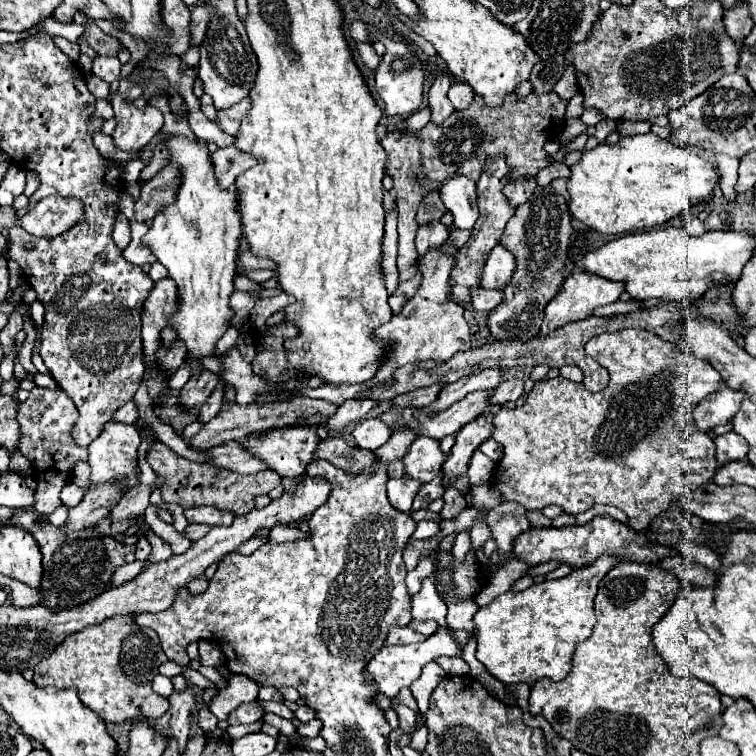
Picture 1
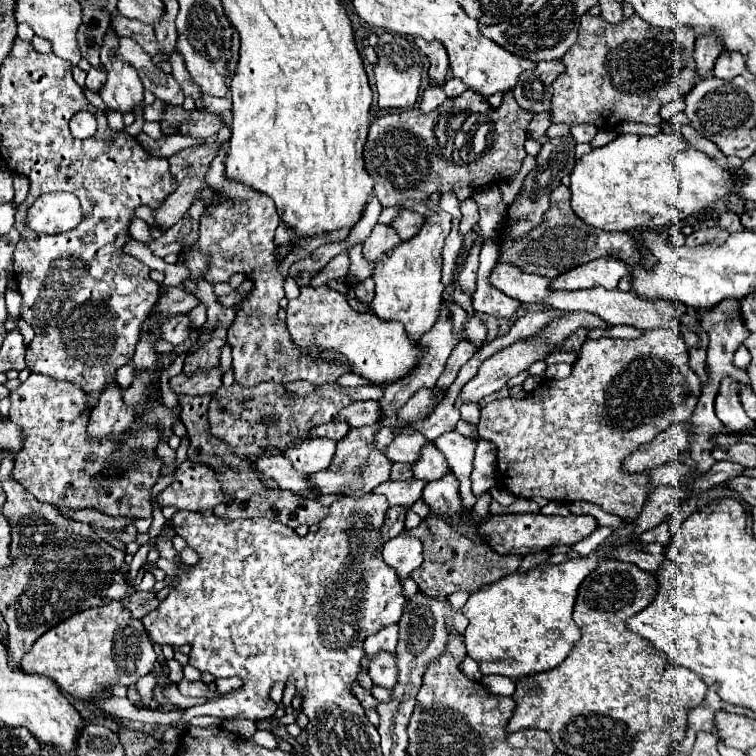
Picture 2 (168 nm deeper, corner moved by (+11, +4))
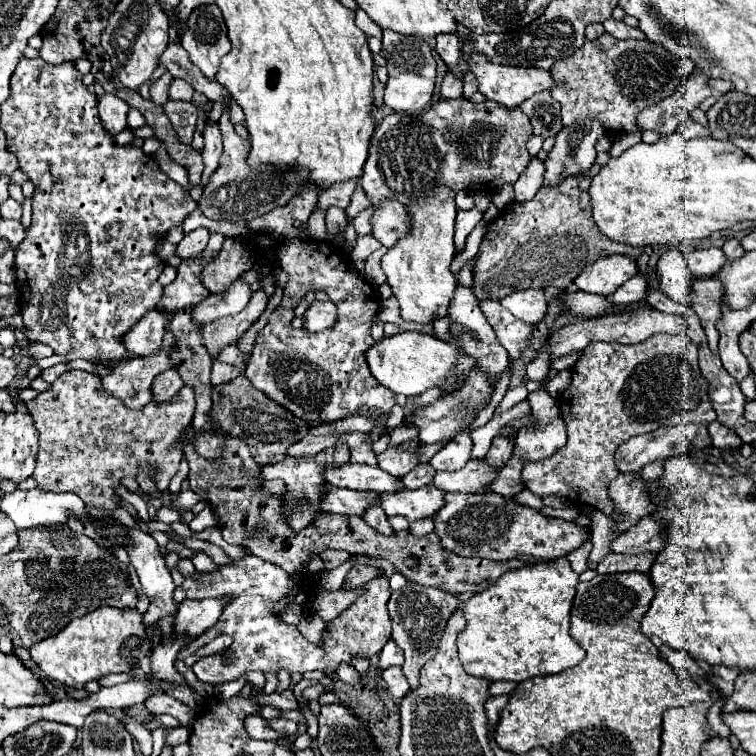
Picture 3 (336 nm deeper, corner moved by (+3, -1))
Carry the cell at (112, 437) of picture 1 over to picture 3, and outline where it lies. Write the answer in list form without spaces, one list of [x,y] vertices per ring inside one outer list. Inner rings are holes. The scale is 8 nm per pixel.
[[[169,327],[165,333],[163,349],[159,353],[147,357],[129,357],[121,363],[113,363],[113,373],[103,377],[103,387],[109,395],[119,397],[127,409],[141,409],[149,403],[151,397],[151,381],[155,375],[169,369],[169,351],[173,347],[173,335],[169,335]]]

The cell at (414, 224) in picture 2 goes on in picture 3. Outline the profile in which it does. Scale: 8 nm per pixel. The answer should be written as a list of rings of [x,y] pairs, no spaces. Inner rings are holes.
[[[381,203],[371,221],[373,237],[385,247],[393,247],[411,231],[411,215],[403,203]]]

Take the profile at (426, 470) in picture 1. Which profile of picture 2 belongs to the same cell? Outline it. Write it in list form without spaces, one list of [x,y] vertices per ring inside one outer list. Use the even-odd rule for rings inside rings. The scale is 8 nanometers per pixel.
[[[435,444],[423,446],[421,458],[413,464],[415,478],[431,482],[431,480],[437,480],[437,478],[445,476],[447,472],[451,472],[451,468],[449,468],[445,456],[435,448]]]

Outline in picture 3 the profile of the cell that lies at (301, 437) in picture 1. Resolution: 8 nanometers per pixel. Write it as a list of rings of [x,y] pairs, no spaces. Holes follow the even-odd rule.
[[[343,463],[339,467],[325,465],[323,473],[325,473],[327,483],[335,487],[345,487],[345,489],[355,489],[355,491],[377,491],[377,493],[389,493],[389,491],[401,489],[401,483],[379,467]]]

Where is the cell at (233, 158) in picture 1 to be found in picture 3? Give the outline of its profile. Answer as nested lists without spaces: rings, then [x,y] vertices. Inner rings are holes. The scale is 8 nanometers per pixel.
[[[211,233],[207,247],[202,251],[197,258],[213,257],[217,254],[223,245],[225,236],[220,233]]]

